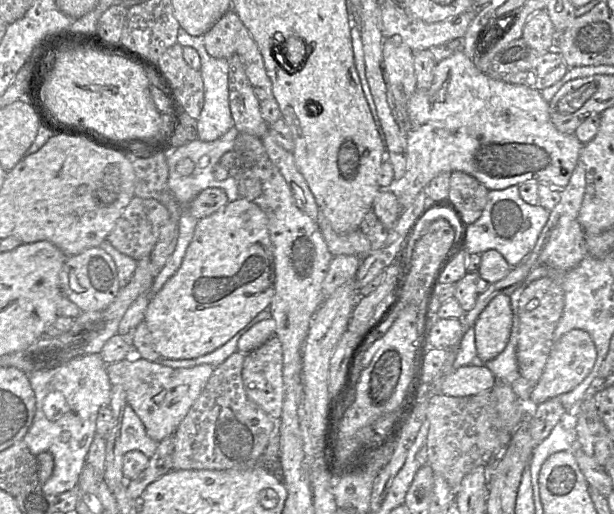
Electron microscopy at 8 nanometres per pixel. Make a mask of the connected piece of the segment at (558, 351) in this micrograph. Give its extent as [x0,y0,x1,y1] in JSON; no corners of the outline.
[530,329,596,406]

